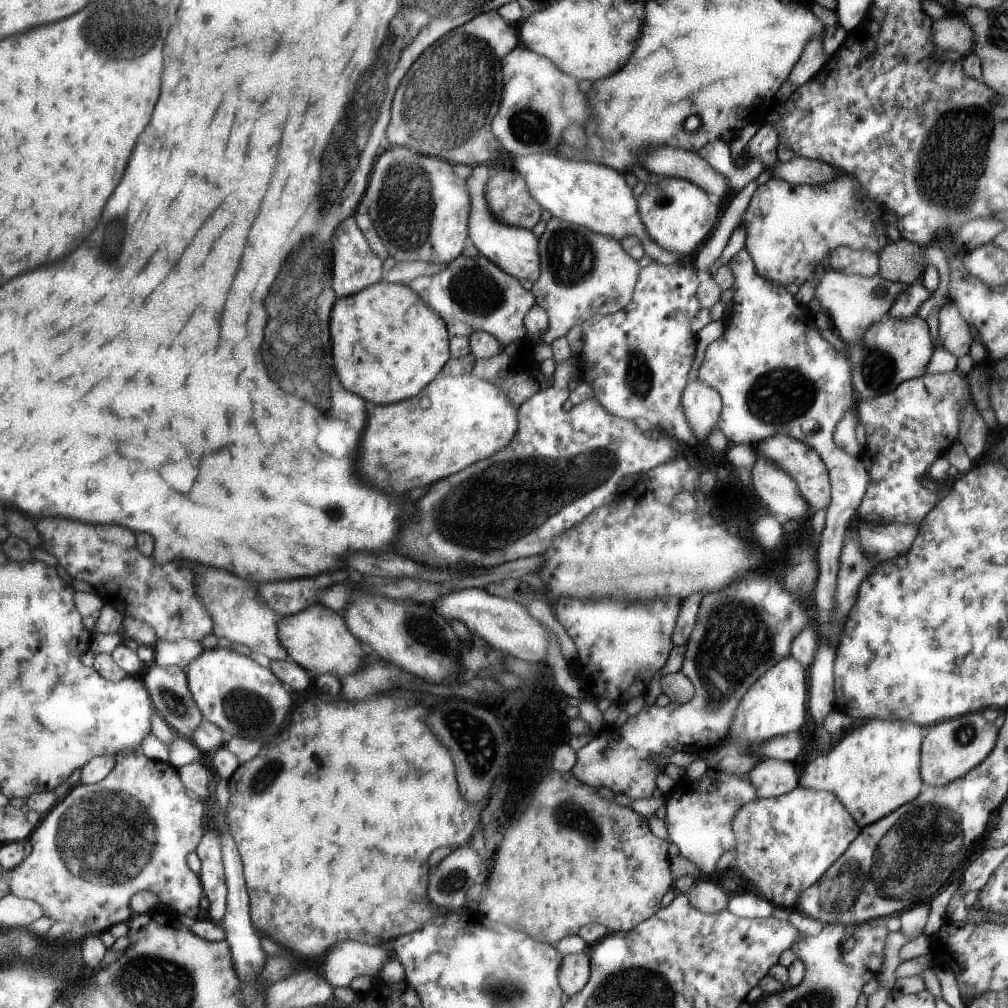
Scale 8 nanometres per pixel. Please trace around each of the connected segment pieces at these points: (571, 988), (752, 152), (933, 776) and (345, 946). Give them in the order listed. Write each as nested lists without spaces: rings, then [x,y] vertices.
[[[587,951],[579,953],[567,953],[562,956],[563,960],[559,966],[557,978],[561,990],[570,997],[579,992],[589,978],[589,957]]]
[[[763,122],[757,129],[757,132],[751,137],[751,140],[746,144],[746,150],[744,151],[745,160],[742,161],[746,164],[753,158],[761,160],[763,170],[767,170],[770,166],[773,166],[777,158],[777,145],[778,136],[776,135],[777,125],[773,126],[771,123]]]
[[[965,714],[957,718],[949,718],[945,722],[936,722],[927,727],[928,733],[925,734],[924,741],[921,742],[921,778],[923,788],[942,787],[948,782],[955,781],[956,778],[963,777],[969,769],[978,765],[985,757],[991,753],[996,742],[999,729],[993,723],[987,722],[981,714]]]
[[[345,940],[324,957],[325,966],[321,974],[334,986],[345,987],[357,976],[369,976],[377,980],[383,964],[391,959],[391,952],[381,945]]]

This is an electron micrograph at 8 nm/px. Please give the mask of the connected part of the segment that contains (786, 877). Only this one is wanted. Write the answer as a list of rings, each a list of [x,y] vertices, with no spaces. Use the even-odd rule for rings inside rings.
[[[797,785],[787,794],[775,798],[753,799],[736,810],[732,818],[732,831],[735,837],[735,858],[732,868],[753,884],[759,894],[775,907],[793,910],[798,898],[809,889],[848,849],[852,840],[859,834],[859,827],[849,811],[827,791],[814,791]]]

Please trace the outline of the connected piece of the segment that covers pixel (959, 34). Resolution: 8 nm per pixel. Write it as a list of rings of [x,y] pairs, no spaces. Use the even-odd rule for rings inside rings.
[[[951,14],[933,21],[933,46],[941,52],[955,51],[961,56],[971,48],[971,26],[961,20],[961,15]]]

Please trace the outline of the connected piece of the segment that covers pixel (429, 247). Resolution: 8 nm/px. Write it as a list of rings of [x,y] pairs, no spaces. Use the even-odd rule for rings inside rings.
[[[407,147],[389,148],[376,159],[371,184],[364,197],[371,200],[369,214],[388,246],[394,262],[445,263],[460,256],[467,238],[470,196],[466,180],[453,174],[451,163],[414,153]]]

